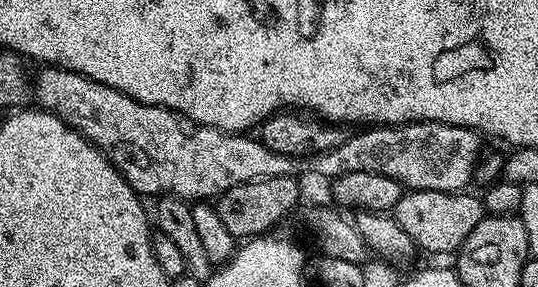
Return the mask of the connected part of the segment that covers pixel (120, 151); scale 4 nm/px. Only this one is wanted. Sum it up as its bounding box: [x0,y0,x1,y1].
[35,65,482,200]

